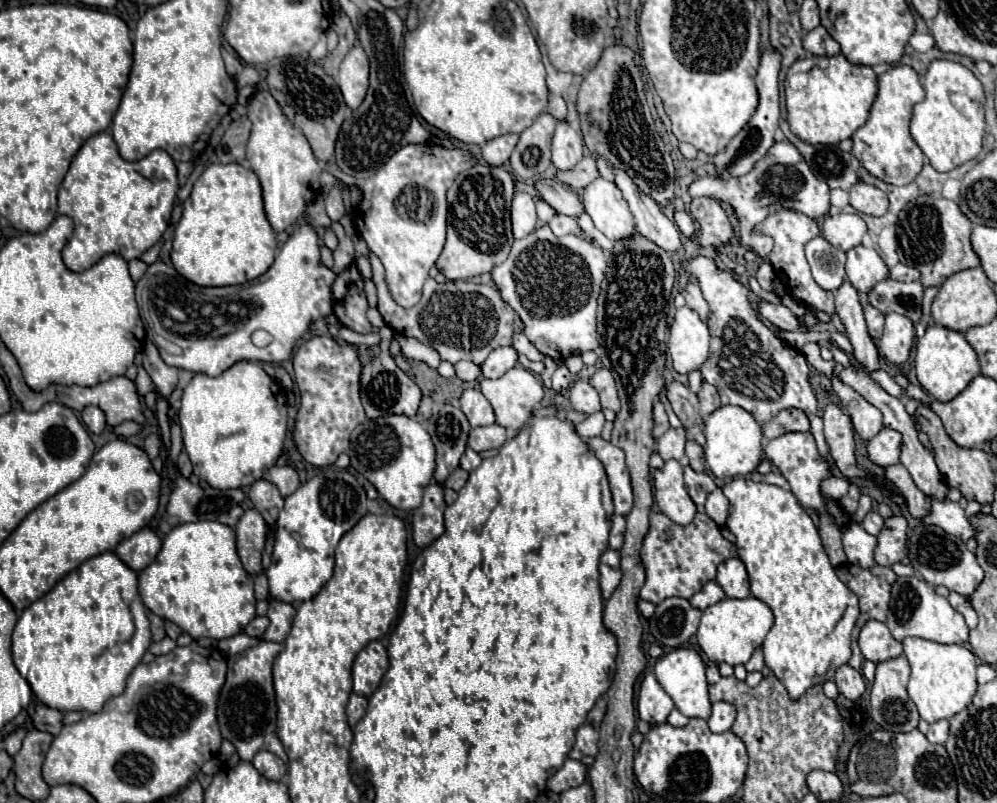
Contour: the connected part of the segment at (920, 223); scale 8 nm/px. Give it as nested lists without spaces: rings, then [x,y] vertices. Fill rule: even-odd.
[[[933,194],[919,196],[919,198],[911,200],[899,214],[899,238],[901,238],[899,246],[901,246],[903,254],[905,254],[907,264],[921,272],[921,284],[923,286],[941,286],[951,274],[979,266],[979,256],[975,254],[975,250],[971,246],[971,240],[969,240],[971,230],[973,230],[973,224],[961,212],[957,202],[947,200],[943,196],[933,196]]]

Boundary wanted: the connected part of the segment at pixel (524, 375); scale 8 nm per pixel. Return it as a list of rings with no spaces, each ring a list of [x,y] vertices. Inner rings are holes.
[[[515,366],[495,380],[481,378],[479,390],[491,402],[497,424],[513,430],[521,430],[529,422],[533,406],[543,400],[541,380],[523,366]]]

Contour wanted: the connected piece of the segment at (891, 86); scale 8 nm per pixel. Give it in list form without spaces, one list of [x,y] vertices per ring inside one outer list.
[[[893,66],[889,72],[879,76],[879,94],[873,102],[869,120],[865,126],[855,130],[851,136],[853,150],[851,154],[877,178],[883,182],[905,186],[915,180],[915,176],[921,172],[923,166],[923,152],[917,146],[917,142],[909,134],[909,120],[911,110],[917,102],[925,98],[925,92],[921,88],[919,76],[909,66]]]

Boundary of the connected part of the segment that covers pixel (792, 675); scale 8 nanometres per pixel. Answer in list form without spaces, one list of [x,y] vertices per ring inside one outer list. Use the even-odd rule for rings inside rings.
[[[735,478],[723,486],[729,498],[729,518],[727,528],[735,534],[737,554],[747,566],[751,580],[751,594],[763,600],[775,616],[775,624],[763,640],[761,648],[765,654],[765,664],[773,674],[785,684],[789,698],[799,700],[811,686],[823,684],[833,678],[835,670],[849,662],[851,658],[851,632],[859,614],[857,596],[837,578],[829,558],[823,550],[817,526],[811,516],[801,508],[793,492],[771,484],[757,484],[751,478]]]

